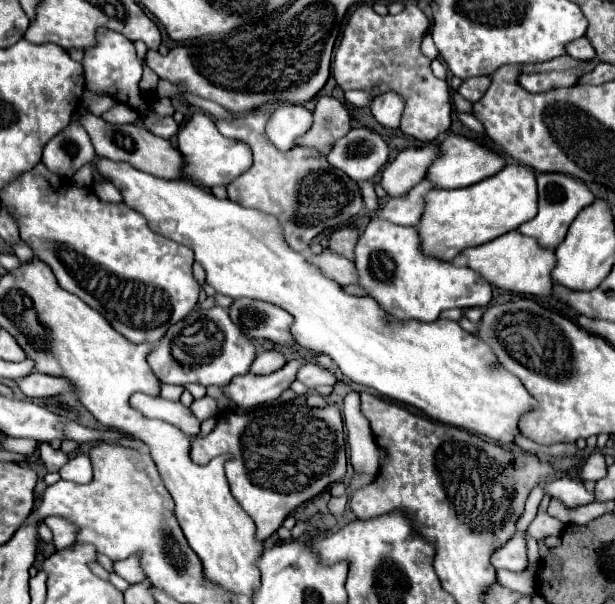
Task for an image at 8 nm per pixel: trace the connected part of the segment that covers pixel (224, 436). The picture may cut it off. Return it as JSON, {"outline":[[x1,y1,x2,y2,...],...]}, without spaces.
{"outline":[[264,404,248,412,228,410,226,416,218,416,214,430,206,438,192,440,190,458,194,464,208,464,218,454,232,454,234,460,226,462,226,476,232,496,240,502,246,514,256,522,258,538,266,540,274,534,288,514,298,506,324,492,330,484,342,482,346,476,346,452,344,452,344,424,336,404,324,408,310,408,306,404]]}

